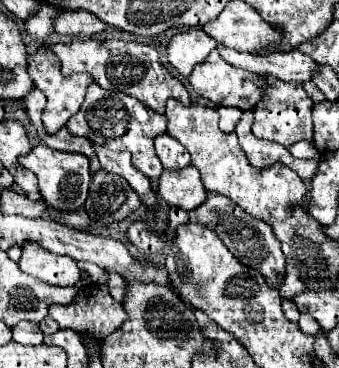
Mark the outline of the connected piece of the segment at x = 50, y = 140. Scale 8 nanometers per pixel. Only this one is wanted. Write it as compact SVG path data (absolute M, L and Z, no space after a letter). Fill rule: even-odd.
M68 129L58 131L56 135L40 135L42 143L48 145L50 149L58 149L58 151L72 151L72 153L84 153L90 159L90 173L94 175L100 169L100 163L96 159L96 153L92 149L92 145L88 143L88 139L80 139L74 135L68 135Z

